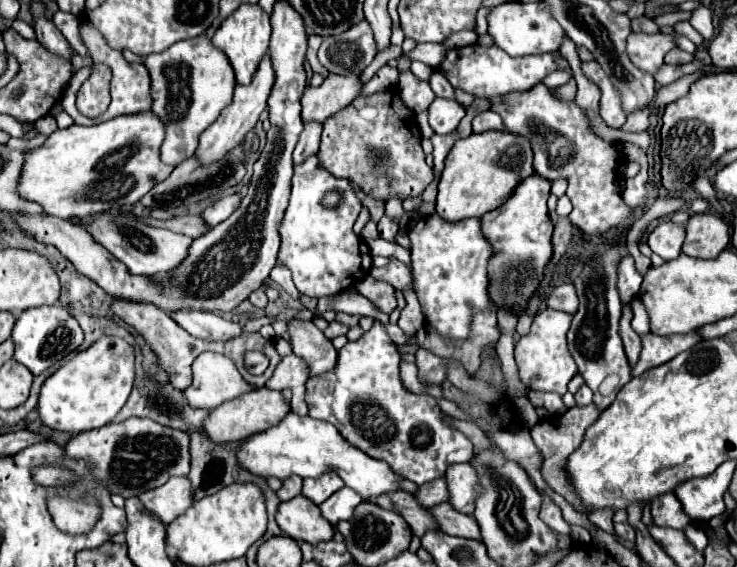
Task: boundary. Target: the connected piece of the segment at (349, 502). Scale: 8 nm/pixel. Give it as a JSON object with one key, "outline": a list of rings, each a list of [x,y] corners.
{"outline":[[[340,488],[338,492],[334,492],[326,502],[320,504],[320,512],[322,516],[332,524],[336,526],[338,522],[342,520],[350,520],[352,518],[352,512],[354,508],[362,502],[362,498],[350,490],[350,488]]]}

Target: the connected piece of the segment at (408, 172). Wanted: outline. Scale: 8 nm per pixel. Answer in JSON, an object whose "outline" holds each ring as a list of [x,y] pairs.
{"outline":[[[396,90],[370,98],[356,98],[322,126],[324,132],[318,152],[320,166],[336,178],[344,176],[350,182],[358,182],[366,194],[378,200],[388,200],[394,194],[400,198],[416,196],[424,192],[434,178],[432,168],[424,160],[426,156],[420,146],[422,134],[414,112],[402,104]]]}

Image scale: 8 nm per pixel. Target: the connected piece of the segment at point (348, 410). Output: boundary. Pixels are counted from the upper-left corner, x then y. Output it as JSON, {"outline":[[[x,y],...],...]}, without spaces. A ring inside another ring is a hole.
{"outline":[[[378,320],[360,340],[352,342],[352,354],[354,354],[352,366],[346,364],[346,382],[308,382],[306,384],[306,388],[308,388],[306,402],[310,408],[308,416],[334,424],[338,428],[338,432],[342,432],[342,436],[352,446],[360,448],[362,452],[366,452],[368,456],[372,456],[376,460],[384,460],[398,476],[412,480],[418,486],[426,484],[430,480],[442,478],[450,464],[472,460],[472,452],[474,452],[472,442],[462,432],[458,432],[442,422],[442,412],[434,404],[434,398],[426,396],[426,394],[416,396],[402,386],[400,370],[398,370],[400,354],[398,354],[394,342],[384,332],[384,326]]]}

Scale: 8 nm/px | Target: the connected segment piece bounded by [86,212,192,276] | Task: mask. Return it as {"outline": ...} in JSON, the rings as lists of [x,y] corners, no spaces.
{"outline":[[[104,212],[98,220],[86,226],[86,230],[94,236],[94,240],[104,244],[104,248],[114,258],[118,258],[130,270],[130,274],[136,276],[154,276],[160,272],[176,270],[180,262],[186,260],[188,248],[192,244],[192,238],[188,236],[180,236],[164,228],[150,228],[146,224],[138,224],[138,220],[122,212]]]}

